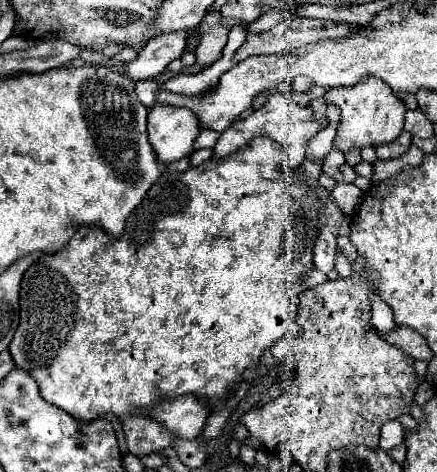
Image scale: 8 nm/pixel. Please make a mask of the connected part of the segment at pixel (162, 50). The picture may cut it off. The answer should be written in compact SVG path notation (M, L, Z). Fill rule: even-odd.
M197 28L197 30L179 30L179 32L171 32L171 34L153 38L139 52L139 58L129 62L129 66L123 72L127 76L131 76L131 80L135 80L135 82L155 78L175 58L181 58L181 54L185 52L189 40L199 36L199 34L201 34L201 30Z

